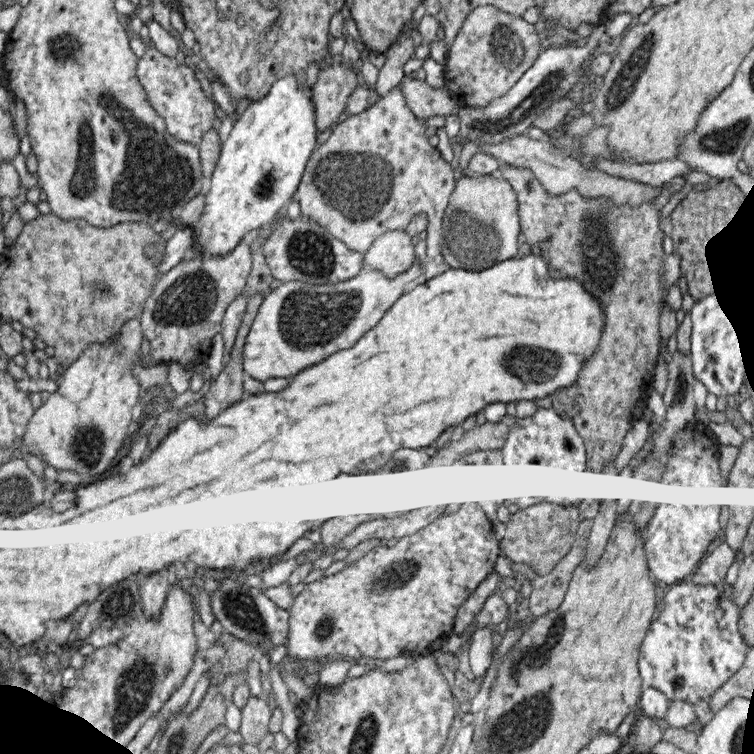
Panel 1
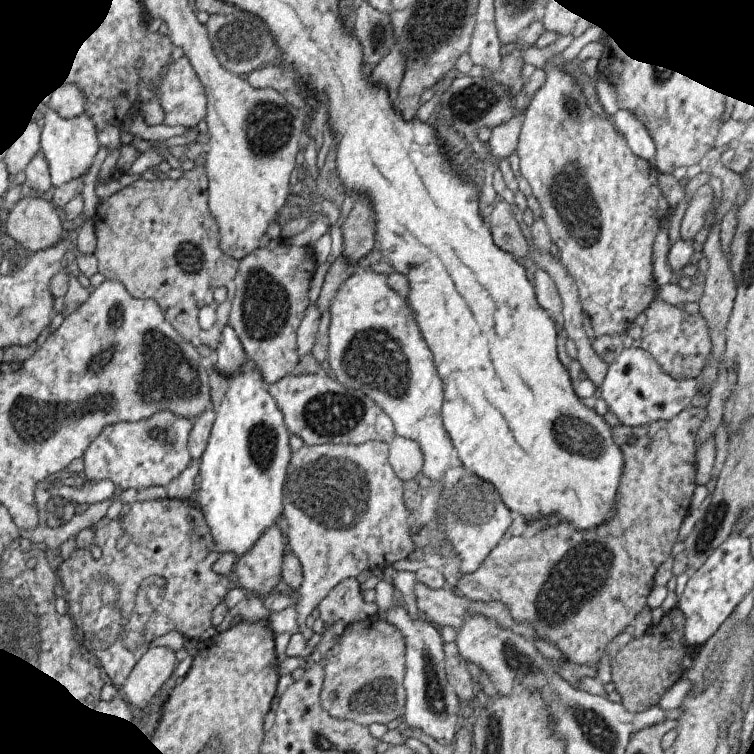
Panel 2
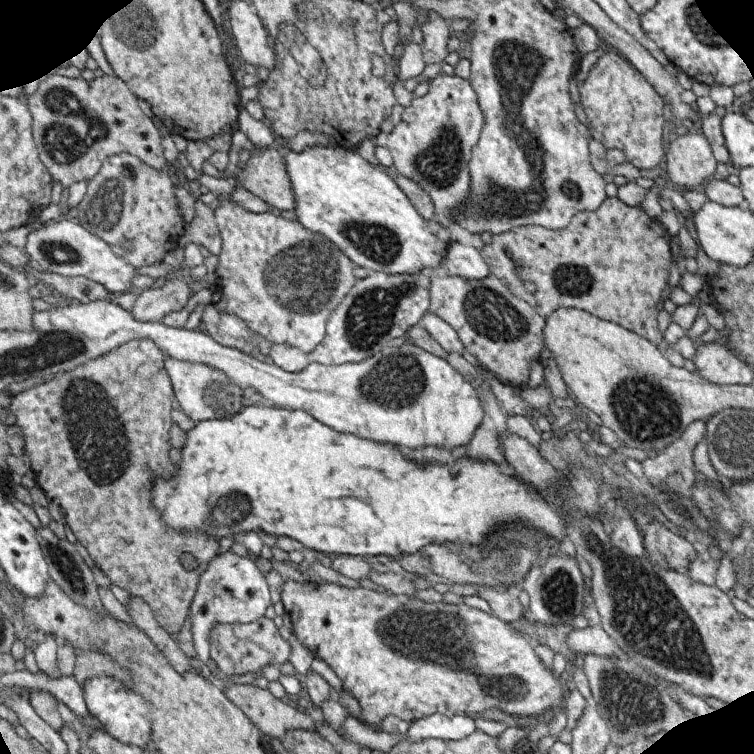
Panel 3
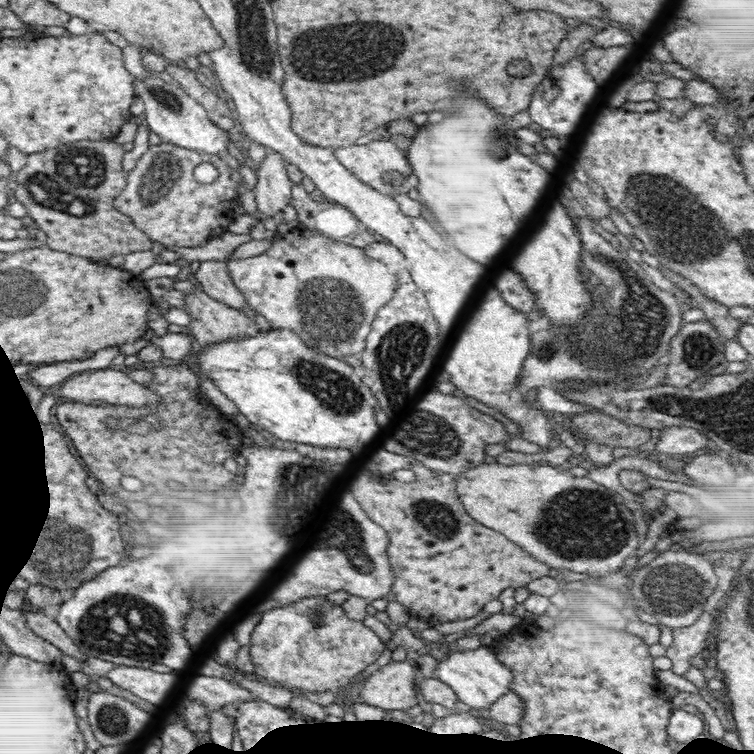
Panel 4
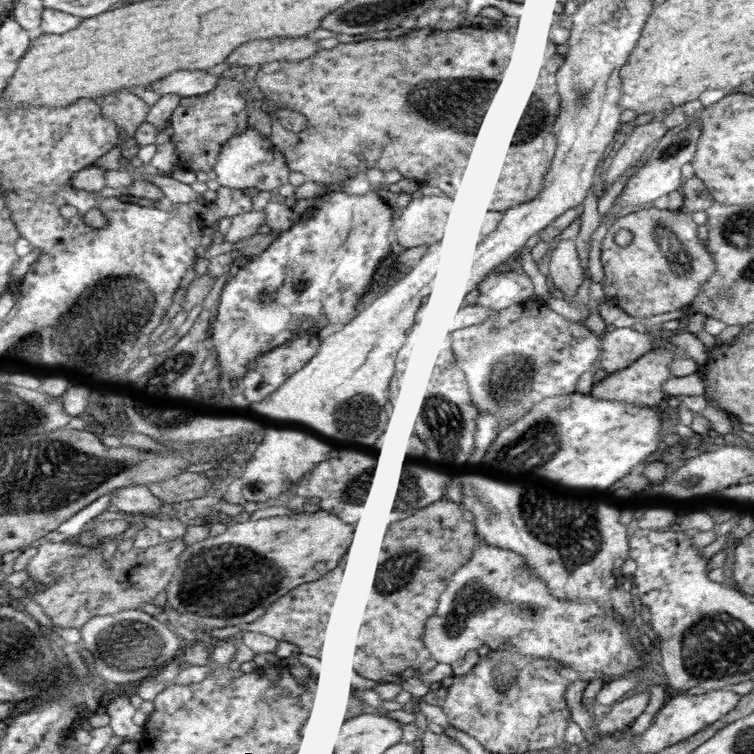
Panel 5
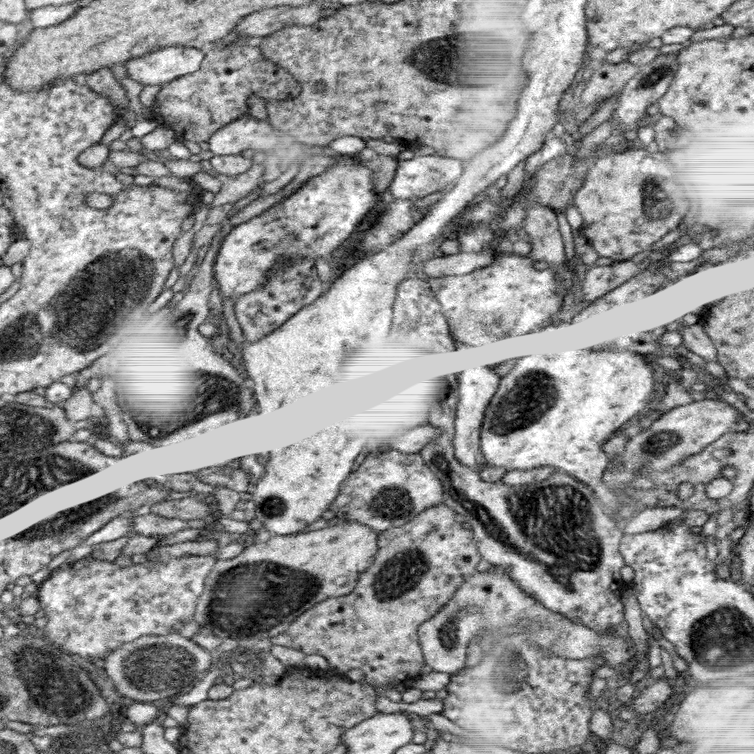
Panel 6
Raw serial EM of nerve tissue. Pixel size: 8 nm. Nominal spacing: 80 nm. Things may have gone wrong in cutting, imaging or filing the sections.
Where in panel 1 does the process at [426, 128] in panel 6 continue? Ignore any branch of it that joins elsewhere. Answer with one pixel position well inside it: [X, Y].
[616, 251]

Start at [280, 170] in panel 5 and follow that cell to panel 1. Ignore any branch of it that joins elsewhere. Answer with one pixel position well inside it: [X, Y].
[551, 443]

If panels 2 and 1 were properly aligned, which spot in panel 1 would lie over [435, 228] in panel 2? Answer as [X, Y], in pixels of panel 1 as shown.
[279, 452]

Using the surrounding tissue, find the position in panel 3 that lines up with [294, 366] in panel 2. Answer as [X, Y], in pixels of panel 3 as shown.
[430, 313]

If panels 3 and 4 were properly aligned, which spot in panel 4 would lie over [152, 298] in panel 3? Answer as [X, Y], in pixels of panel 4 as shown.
[266, 169]

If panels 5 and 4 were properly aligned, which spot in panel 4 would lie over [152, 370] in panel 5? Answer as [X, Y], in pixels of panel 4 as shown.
[632, 268]

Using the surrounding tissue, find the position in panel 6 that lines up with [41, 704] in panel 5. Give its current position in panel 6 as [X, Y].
[74, 726]

